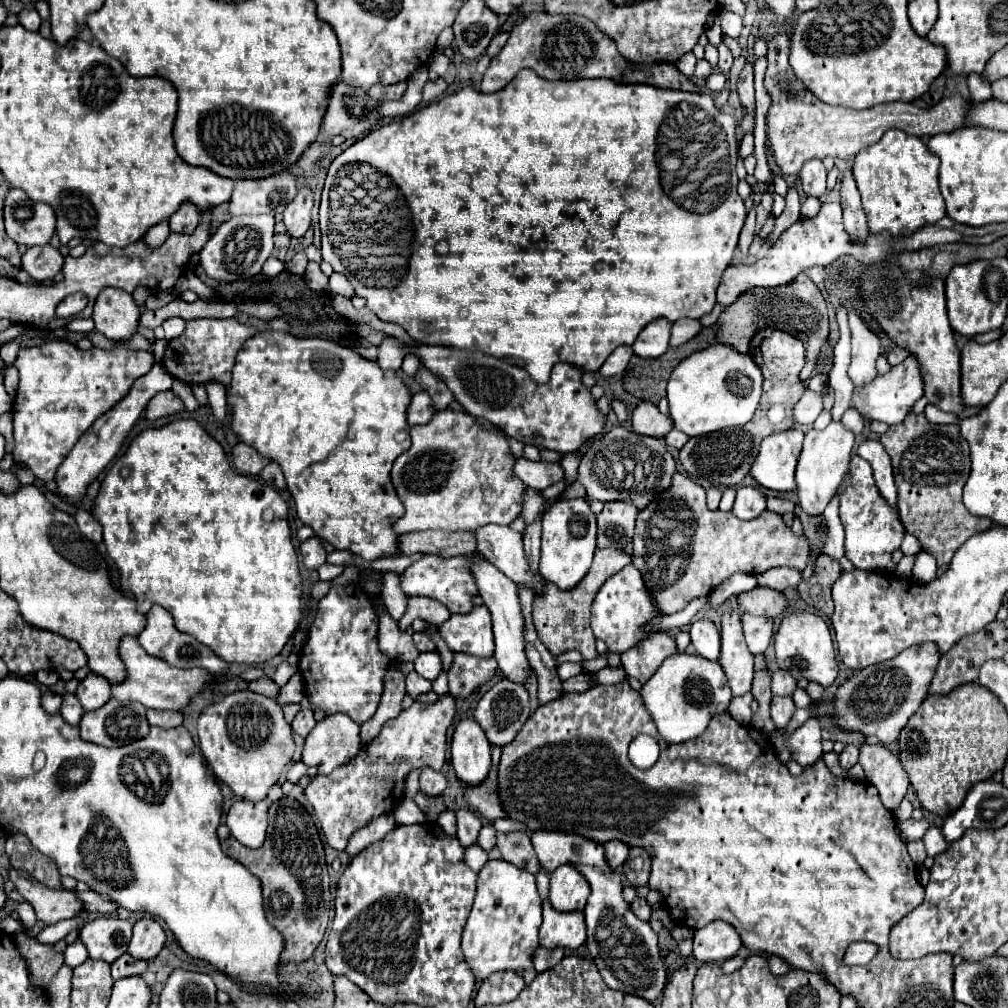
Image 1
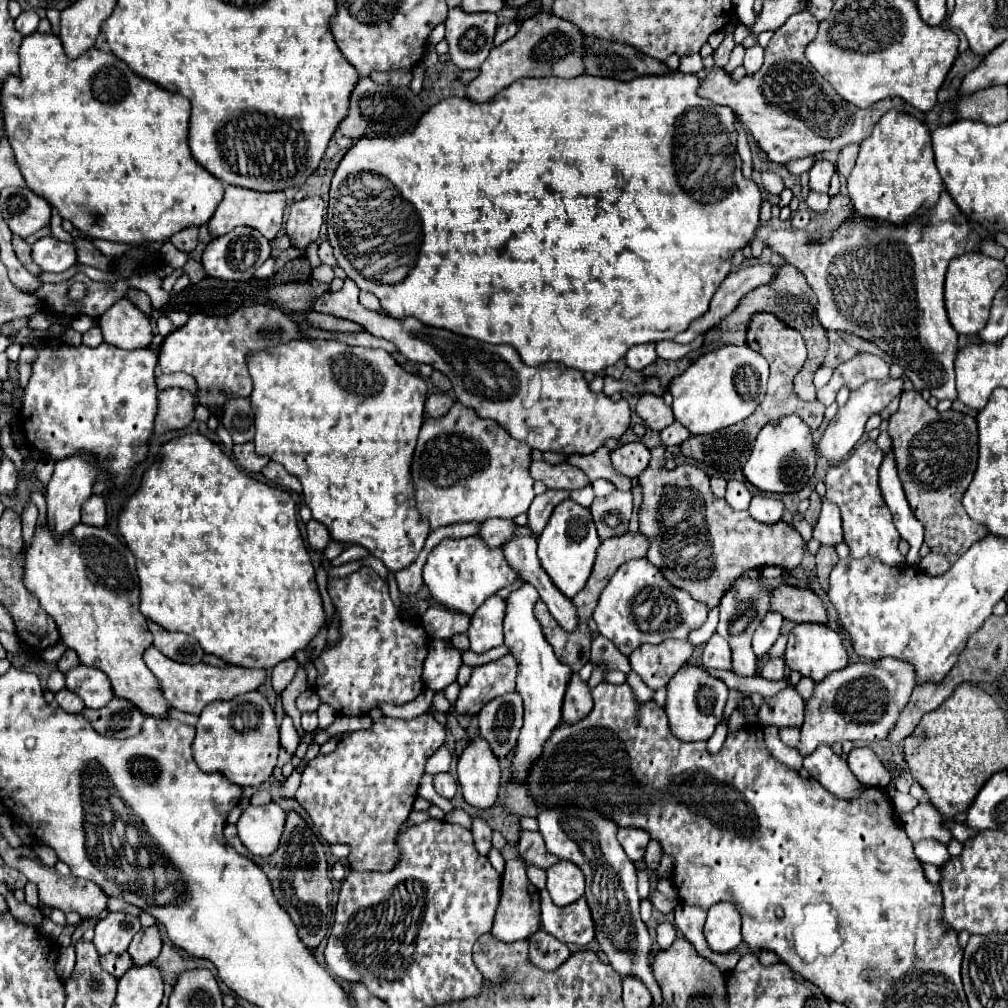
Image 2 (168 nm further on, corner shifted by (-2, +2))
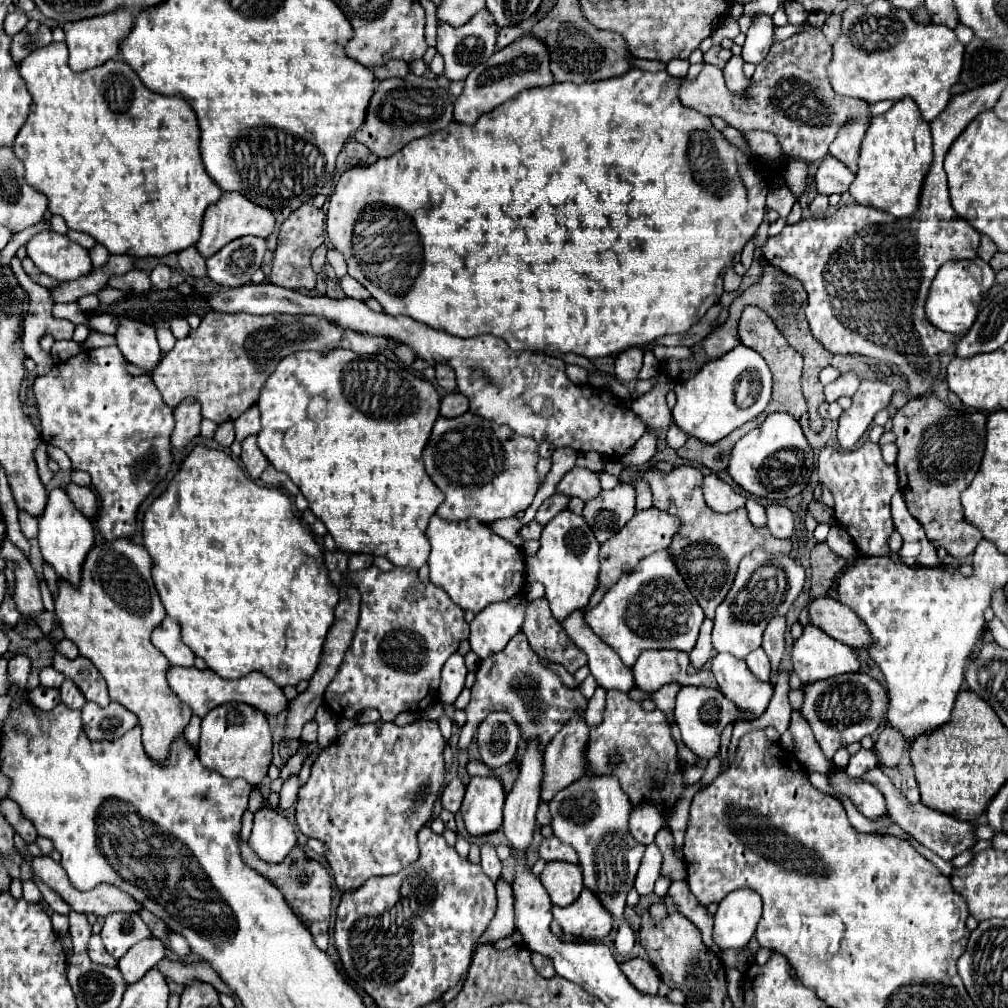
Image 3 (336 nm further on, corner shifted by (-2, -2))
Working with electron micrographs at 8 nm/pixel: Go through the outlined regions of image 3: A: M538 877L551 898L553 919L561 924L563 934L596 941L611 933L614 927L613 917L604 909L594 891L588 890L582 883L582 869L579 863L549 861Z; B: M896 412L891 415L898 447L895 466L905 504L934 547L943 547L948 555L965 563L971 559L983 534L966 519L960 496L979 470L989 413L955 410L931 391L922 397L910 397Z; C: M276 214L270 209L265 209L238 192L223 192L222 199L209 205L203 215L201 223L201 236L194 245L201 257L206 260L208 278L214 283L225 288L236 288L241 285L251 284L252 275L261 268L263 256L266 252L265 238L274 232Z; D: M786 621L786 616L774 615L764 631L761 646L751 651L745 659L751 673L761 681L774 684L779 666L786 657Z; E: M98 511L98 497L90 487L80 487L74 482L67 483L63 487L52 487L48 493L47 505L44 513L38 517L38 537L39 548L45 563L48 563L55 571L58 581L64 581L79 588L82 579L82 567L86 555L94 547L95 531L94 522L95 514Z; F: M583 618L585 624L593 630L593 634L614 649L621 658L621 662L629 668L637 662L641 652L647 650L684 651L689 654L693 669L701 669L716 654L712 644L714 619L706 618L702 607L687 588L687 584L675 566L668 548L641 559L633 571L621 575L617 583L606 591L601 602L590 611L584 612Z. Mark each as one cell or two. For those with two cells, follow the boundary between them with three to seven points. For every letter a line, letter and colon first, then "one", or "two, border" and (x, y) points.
A: two, border (584, 886), (570, 904), (566, 906), (553, 905)
B: one
C: two, border (264, 239), (260, 236), (239, 236), (205, 259)
D: two, border (761, 646), (771, 666), (770, 680)
E: two, border (63, 487), (68, 498), (91, 520)
F: two, border (706, 618), (700, 624), (695, 644), (689, 653)

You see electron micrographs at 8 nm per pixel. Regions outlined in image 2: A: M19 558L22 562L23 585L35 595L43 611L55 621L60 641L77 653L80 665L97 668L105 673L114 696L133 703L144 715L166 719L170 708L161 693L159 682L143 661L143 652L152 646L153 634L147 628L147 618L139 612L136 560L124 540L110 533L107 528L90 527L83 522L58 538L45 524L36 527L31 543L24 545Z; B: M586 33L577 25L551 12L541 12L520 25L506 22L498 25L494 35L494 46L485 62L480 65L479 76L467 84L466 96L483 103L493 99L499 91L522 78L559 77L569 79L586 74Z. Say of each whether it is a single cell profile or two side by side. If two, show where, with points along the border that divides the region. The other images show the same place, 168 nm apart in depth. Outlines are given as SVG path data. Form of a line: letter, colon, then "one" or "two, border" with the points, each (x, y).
A: one
B: two, border (519, 25), (514, 35), (501, 44), (494, 46)

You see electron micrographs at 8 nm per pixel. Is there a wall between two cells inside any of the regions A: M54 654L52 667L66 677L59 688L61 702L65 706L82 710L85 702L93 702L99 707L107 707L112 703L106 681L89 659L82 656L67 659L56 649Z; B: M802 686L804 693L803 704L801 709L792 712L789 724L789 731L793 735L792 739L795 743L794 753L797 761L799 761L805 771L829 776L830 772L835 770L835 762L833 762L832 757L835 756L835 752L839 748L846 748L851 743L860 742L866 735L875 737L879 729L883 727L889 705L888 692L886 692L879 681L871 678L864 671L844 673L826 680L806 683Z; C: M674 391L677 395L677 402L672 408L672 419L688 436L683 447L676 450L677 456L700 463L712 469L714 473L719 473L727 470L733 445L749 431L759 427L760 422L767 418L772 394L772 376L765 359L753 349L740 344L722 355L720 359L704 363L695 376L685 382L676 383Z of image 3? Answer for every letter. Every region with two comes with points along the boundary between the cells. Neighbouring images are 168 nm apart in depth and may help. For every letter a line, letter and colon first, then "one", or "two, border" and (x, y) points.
A: two, border (66, 678), (68, 677), (75, 684), (86, 701)
B: two, border (799, 710), (823, 754), (831, 759)
C: two, border (766, 411), (762, 411), (754, 419), (748, 420), (714, 443), (688, 436)

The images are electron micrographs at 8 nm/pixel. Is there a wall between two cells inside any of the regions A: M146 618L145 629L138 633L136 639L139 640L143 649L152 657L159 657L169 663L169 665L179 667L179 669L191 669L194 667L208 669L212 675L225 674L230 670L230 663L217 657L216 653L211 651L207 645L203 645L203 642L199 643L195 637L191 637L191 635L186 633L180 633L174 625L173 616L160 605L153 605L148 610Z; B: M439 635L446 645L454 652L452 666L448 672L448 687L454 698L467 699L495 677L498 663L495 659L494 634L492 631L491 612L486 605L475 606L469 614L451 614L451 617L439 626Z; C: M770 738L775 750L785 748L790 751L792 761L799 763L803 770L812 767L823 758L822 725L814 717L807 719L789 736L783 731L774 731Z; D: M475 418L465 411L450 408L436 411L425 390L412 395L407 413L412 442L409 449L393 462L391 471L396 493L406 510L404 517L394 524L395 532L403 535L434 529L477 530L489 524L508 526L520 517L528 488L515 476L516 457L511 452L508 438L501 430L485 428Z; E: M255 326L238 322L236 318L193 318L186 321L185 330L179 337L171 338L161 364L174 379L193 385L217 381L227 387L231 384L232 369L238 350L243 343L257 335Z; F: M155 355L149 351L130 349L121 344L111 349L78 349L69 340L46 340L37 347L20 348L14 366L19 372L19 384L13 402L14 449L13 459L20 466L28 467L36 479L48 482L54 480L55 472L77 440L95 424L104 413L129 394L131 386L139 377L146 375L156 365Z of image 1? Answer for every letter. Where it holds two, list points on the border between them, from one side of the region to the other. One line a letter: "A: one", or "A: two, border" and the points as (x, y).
A: one
B: two, border (454, 653), (466, 652), (474, 656), (493, 656)
C: one
D: two, border (436, 411), (430, 420), (411, 426)
E: one
F: one

